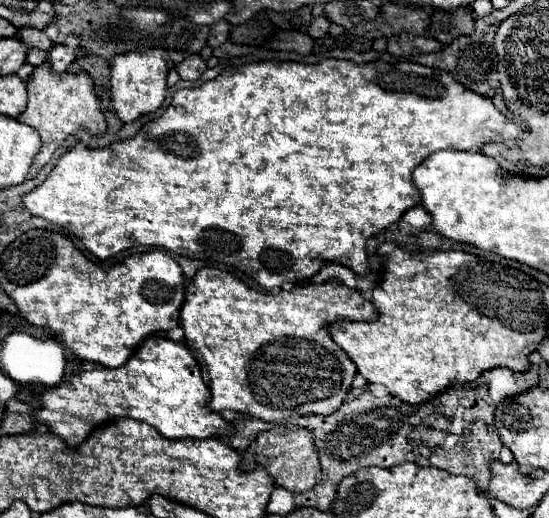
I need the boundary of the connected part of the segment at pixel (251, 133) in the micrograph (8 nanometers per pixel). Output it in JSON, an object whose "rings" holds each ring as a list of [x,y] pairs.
{"rings":[[[328,58],[328,60],[322,60],[320,64],[298,64],[298,62],[276,62],[276,60],[270,60],[270,62],[254,62],[254,64],[244,64],[240,66],[238,70],[224,70],[220,76],[216,76],[214,80],[206,80],[204,84],[196,86],[196,88],[184,88],[178,90],[176,94],[173,95],[172,103],[168,106],[168,110],[150,122],[152,126],[152,138],[146,134],[146,132],[136,132],[136,136],[128,138],[128,140],[118,140],[118,142],[112,142],[110,146],[104,146],[104,148],[88,148],[86,144],[82,142],[76,142],[72,148],[68,148],[58,164],[54,166],[54,170],[48,174],[48,178],[36,186],[32,192],[24,194],[24,206],[34,214],[34,216],[40,216],[52,224],[58,224],[62,228],[66,228],[68,232],[72,232],[84,246],[86,250],[90,250],[98,260],[108,260],[118,252],[126,250],[126,248],[132,248],[132,246],[138,246],[138,244],[144,244],[144,246],[158,246],[158,248],[166,248],[170,252],[176,252],[180,256],[188,256],[188,258],[198,258],[198,260],[218,260],[222,264],[228,264],[228,266],[234,266],[238,268],[248,280],[252,280],[254,284],[266,288],[266,290],[272,290],[276,286],[282,286],[284,282],[296,282],[296,280],[308,280],[312,278],[320,266],[330,260],[330,262],[340,262],[348,268],[352,268],[356,274],[366,274],[368,272],[368,262],[366,262],[366,240],[374,234],[378,234],[380,230],[388,228],[390,224],[394,224],[408,208],[414,208],[418,202],[420,202],[420,196],[416,196],[416,190],[412,188],[412,170],[422,162],[426,160],[432,152],[438,152],[438,150],[480,150],[480,146],[488,144],[488,142],[504,142],[504,140],[512,140],[512,138],[518,138],[520,136],[520,128],[510,122],[506,116],[502,116],[496,106],[486,100],[484,96],[472,92],[472,90],[466,90],[462,88],[452,76],[448,76],[446,72],[440,72],[436,68],[426,68],[422,64],[416,64],[416,62],[396,62],[396,68],[384,60],[378,60],[378,62],[368,62],[368,64],[354,64],[350,60],[334,60],[334,58]]]}

